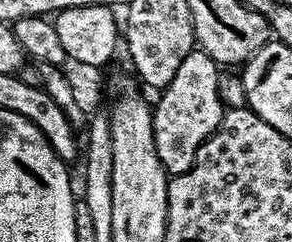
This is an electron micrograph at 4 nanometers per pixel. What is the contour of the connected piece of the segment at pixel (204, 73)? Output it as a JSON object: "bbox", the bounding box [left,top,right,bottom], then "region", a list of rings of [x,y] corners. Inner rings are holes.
{"bbox":[152,47,221,175],"region":[[[200,47],[183,59],[179,72],[166,89],[160,90],[161,97],[152,106],[155,151],[166,174],[176,175],[187,171],[197,158],[199,147],[221,125],[221,93],[217,90],[219,66]]]}

